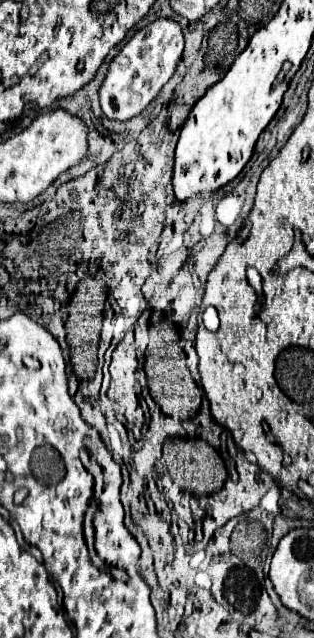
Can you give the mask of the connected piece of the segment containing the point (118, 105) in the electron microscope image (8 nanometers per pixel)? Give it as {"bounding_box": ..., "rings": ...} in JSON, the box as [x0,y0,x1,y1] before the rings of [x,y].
{"bounding_box":[99,19,183,121],"rings":[[[157,19],[151,25],[139,29],[125,47],[113,57],[107,75],[99,87],[101,111],[111,121],[129,121],[139,115],[163,89],[163,85],[175,73],[175,67],[183,53],[183,33],[179,23],[171,19]]]}

